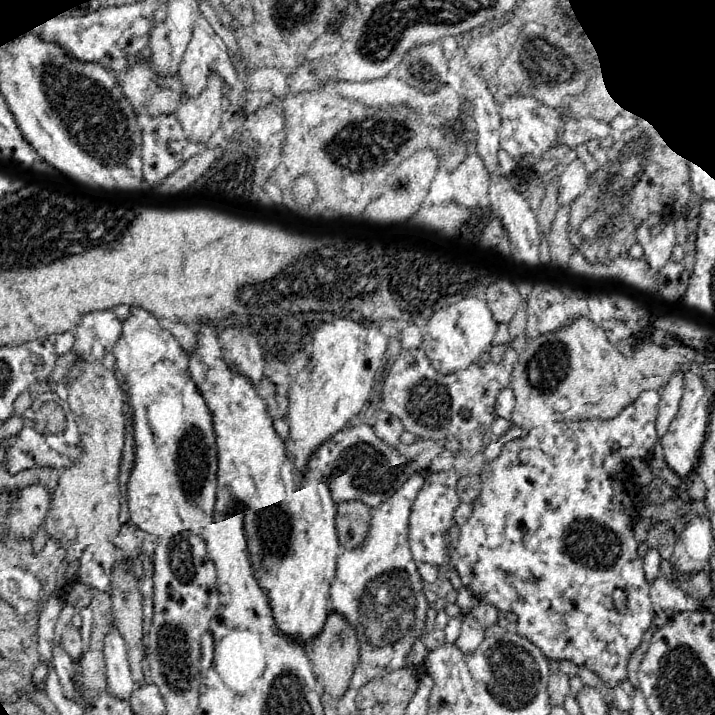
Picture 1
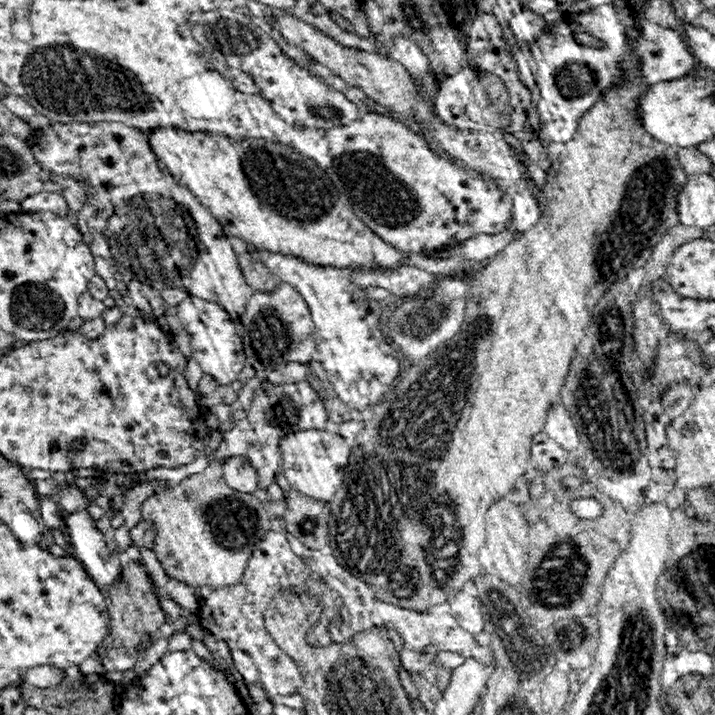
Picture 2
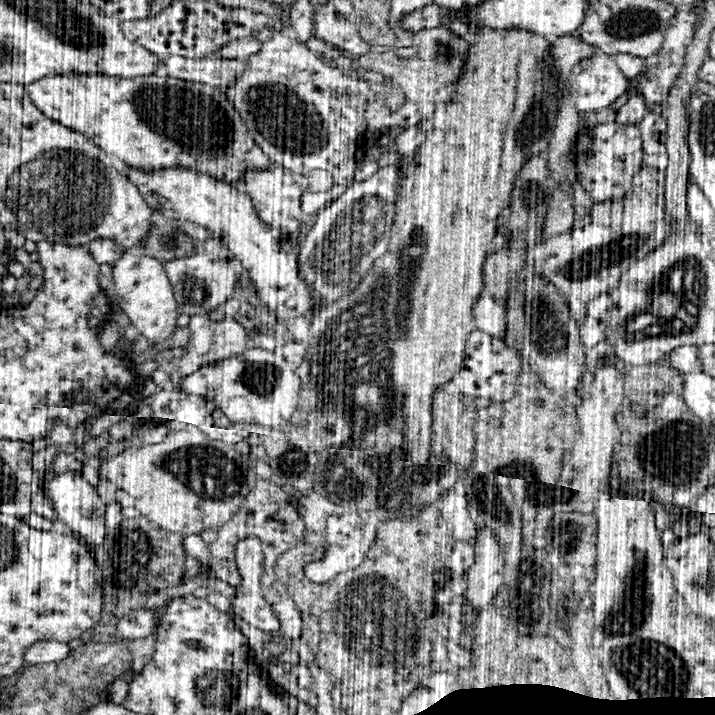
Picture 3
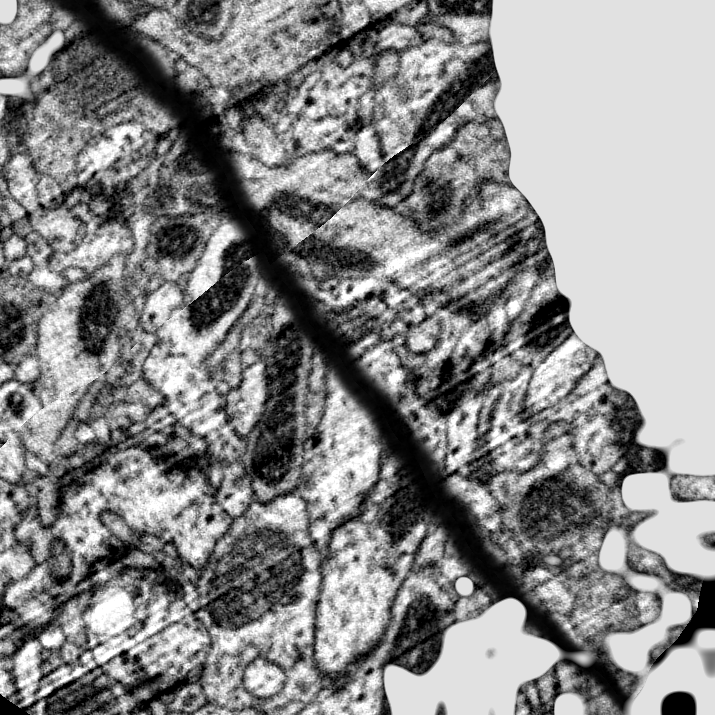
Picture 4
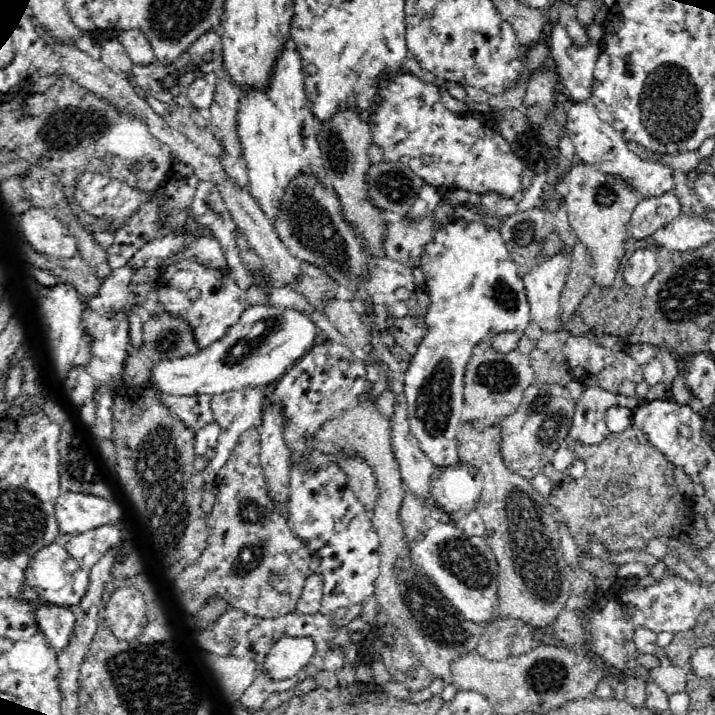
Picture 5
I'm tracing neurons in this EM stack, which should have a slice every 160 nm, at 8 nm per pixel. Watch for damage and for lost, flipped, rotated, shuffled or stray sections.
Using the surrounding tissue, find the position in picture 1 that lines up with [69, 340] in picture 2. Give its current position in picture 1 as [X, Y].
[518, 625]

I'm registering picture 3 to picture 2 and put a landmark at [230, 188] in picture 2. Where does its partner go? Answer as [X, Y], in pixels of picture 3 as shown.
[134, 138]

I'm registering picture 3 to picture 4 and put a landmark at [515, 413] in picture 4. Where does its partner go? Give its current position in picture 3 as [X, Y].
[370, 35]

